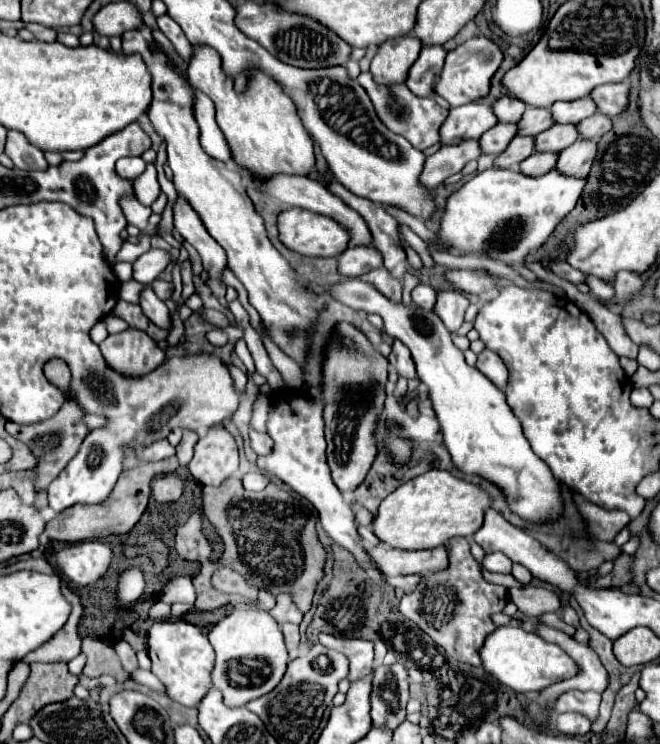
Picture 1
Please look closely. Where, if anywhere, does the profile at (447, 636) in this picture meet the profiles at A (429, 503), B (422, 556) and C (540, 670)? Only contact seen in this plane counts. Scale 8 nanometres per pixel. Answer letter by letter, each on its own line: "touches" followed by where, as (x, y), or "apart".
A: touches (454, 537)
B: touches (448, 560)
C: touches (482, 645)

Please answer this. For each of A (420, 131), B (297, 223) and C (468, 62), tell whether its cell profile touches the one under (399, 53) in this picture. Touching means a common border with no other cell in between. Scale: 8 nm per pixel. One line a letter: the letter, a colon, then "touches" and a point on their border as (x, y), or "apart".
A: touches (384, 83)
B: apart
C: apart

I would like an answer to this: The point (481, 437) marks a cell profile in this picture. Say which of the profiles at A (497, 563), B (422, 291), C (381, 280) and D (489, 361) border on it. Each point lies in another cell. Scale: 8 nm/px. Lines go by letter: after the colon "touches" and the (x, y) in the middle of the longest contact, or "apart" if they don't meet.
A: apart
B: touches (422, 307)
C: touches (379, 290)
D: touches (489, 379)

